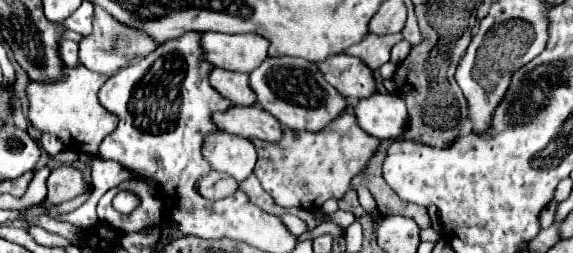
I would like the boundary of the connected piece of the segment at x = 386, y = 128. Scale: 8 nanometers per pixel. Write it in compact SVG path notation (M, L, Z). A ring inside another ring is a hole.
M375 93L355 105L359 127L379 139L397 139L407 129L405 101L391 93Z

